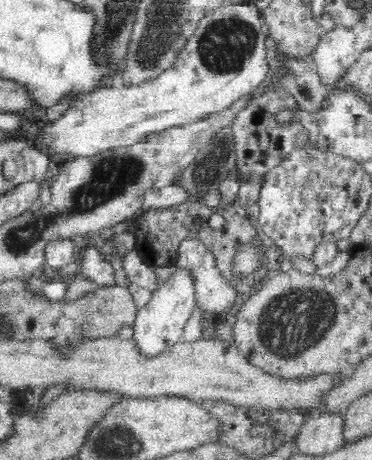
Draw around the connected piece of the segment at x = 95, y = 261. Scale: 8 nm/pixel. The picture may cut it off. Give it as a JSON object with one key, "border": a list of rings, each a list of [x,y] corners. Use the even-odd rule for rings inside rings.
{"border":[[[90,244],[87,247],[81,247],[80,256],[82,263],[78,269],[79,276],[94,282],[97,287],[116,287],[114,268],[102,260],[100,252],[94,246]]]}

